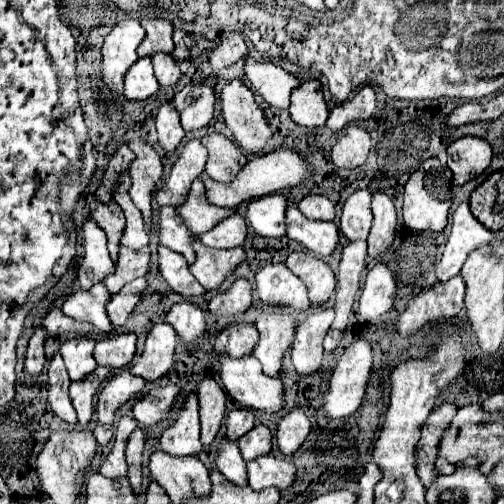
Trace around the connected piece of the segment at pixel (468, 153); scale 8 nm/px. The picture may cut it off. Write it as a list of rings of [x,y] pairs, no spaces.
[[[462,136],[454,140],[448,148],[448,168],[452,170],[454,178],[452,184],[462,186],[468,180],[482,174],[492,158],[492,148],[486,140],[478,136]]]

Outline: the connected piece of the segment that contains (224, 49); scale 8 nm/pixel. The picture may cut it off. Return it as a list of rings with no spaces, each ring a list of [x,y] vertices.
[[[240,32],[226,34],[214,50],[208,50],[210,64],[216,70],[232,66],[236,60],[240,60],[244,56],[246,56],[246,44],[244,44],[244,38],[242,38]]]

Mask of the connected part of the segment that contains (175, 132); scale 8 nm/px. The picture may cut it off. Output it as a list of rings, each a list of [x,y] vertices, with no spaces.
[[[172,102],[162,104],[162,108],[158,110],[156,116],[156,130],[158,130],[158,142],[164,150],[174,150],[180,140],[184,138],[184,130],[180,126],[180,118],[178,118],[178,110],[174,108]]]

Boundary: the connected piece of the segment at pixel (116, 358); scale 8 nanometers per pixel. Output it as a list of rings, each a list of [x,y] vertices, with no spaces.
[[[110,334],[96,340],[94,358],[98,364],[110,368],[124,368],[132,362],[136,352],[136,334]]]

